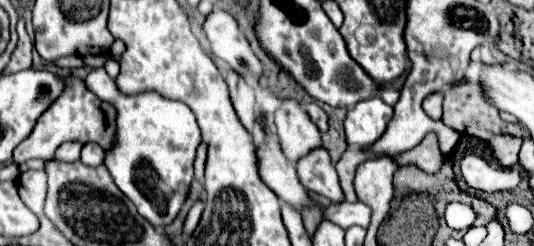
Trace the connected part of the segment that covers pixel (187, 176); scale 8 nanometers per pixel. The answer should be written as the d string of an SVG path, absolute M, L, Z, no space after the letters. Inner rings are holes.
M93 68L85 82L91 92L117 108L117 144L111 152L105 152L105 166L115 184L151 226L163 228L171 224L193 180L195 150L201 142L195 114L187 104L167 100L157 92L141 92L137 96L121 94L105 68Z

